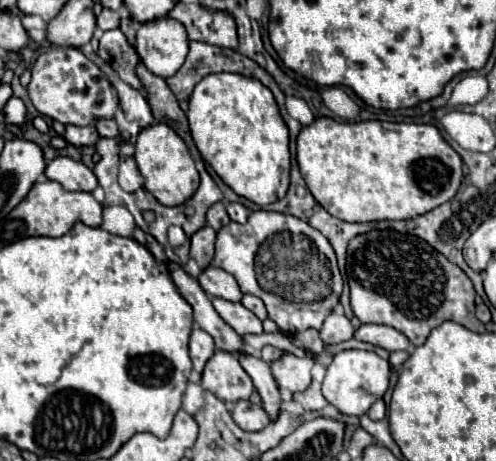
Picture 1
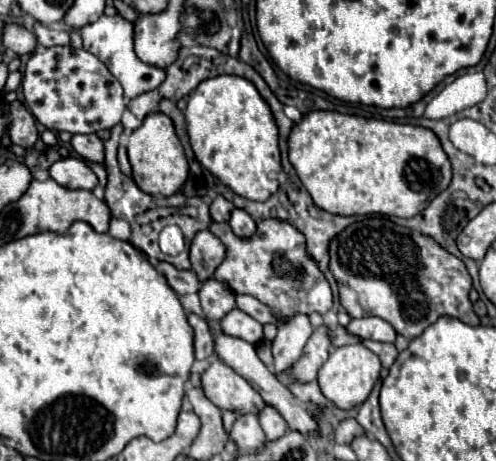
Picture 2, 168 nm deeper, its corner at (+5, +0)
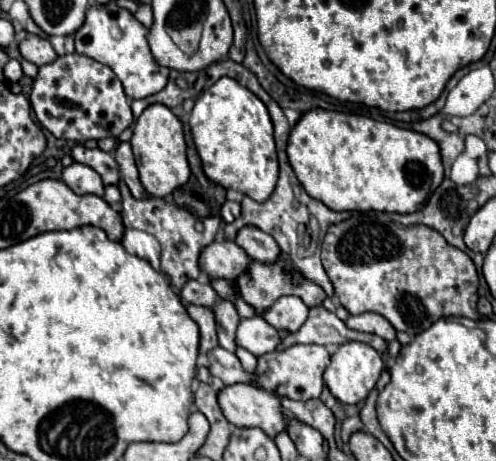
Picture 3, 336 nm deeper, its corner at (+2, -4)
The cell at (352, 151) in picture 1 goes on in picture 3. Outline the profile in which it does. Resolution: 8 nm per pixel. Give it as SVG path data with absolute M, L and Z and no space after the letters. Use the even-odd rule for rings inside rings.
M324 109L304 113L292 127L288 159L306 193L332 211L416 213L444 179L440 147L428 135Z

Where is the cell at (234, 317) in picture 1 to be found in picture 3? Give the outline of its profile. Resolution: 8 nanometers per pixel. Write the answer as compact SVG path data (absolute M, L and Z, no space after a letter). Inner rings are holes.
M262 317L242 319L236 329L236 345L250 351L254 357L262 357L276 349L280 343L278 331Z

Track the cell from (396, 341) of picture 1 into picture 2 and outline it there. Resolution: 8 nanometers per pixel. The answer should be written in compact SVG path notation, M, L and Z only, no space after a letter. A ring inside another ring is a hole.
M381 317L351 319L351 323L347 325L347 331L363 339L373 339L373 341L383 341L383 343L395 343L395 337L397 337L395 329Z

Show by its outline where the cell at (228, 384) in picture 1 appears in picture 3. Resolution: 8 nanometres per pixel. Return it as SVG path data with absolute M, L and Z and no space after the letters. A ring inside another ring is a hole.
M226 385L218 391L218 405L236 427L260 427L270 437L284 431L280 401L254 385Z

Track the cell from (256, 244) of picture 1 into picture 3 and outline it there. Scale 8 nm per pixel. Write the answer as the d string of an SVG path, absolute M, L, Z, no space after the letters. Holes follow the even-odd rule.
M280 253L278 261L276 263L262 263L262 261L250 261L248 269L236 279L236 285L238 285L238 293L240 297L250 303L258 315L264 313L264 309L268 309L276 299L284 297L284 295L294 295L294 297L300 297L308 307L318 307L324 299L326 299L326 293L320 285L316 285L314 281L306 279L296 267L292 267L290 259L286 257L286 253Z

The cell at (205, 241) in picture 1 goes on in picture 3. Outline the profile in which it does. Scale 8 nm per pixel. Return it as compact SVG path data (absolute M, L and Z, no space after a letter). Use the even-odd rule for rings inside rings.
M234 241L210 243L200 253L200 271L208 275L210 281L226 279L234 281L248 267L250 257Z

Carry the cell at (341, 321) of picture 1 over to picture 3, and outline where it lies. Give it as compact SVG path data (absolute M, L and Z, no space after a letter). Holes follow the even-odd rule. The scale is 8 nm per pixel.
M292 345L284 351L272 351L258 359L256 367L256 383L264 391L276 391L284 397L306 401L306 399L318 399L320 391L324 387L322 373L330 363L330 349L324 345Z

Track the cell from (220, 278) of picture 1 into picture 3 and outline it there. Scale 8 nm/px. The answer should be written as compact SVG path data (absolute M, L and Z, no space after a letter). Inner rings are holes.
M220 299L214 307L214 317L216 317L216 329L218 329L218 341L220 347L224 347L226 351L236 351L236 343L234 343L234 333L236 327L240 323L240 317L236 313L236 307L232 301Z

